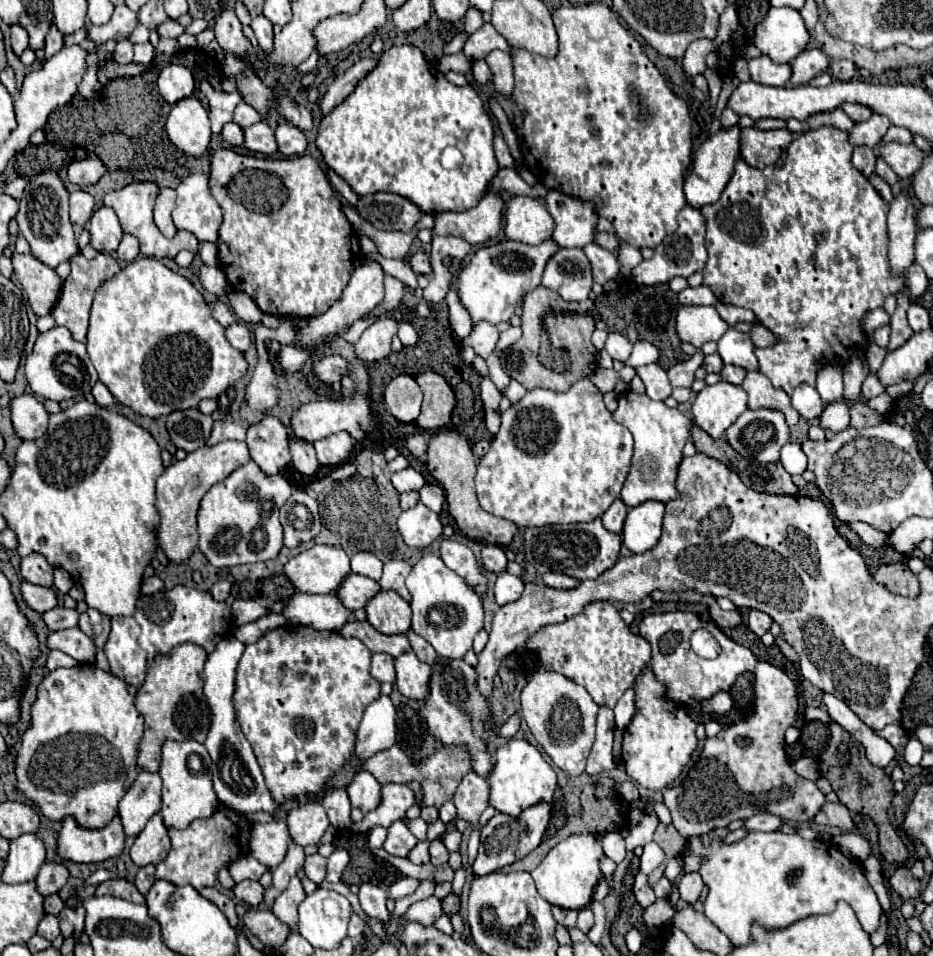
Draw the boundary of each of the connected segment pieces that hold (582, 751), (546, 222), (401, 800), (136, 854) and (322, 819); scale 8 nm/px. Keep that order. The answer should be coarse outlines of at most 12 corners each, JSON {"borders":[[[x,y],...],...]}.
{"borders":[[[563,674],[521,692],[529,730],[569,776],[585,772],[599,706]],[[529,196],[505,204],[505,236],[539,244],[551,238],[545,206]],[[385,784],[381,802],[355,832],[369,832],[377,826],[391,826],[405,818],[415,796],[407,784]],[[155,814],[131,846],[137,866],[159,864],[171,850]],[[321,802],[289,810],[295,844],[321,840],[329,818]]]}

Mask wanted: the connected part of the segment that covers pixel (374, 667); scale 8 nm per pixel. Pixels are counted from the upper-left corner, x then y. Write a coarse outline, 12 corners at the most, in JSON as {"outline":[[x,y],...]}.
{"outline":[[371,656],[371,676],[379,682],[395,682],[393,656]]}

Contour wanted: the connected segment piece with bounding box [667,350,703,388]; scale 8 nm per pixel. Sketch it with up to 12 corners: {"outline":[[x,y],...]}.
{"outline":[[703,352],[667,371],[671,386],[691,388]]}

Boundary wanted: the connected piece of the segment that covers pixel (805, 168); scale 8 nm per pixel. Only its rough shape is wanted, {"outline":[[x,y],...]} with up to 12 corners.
{"outline":[[843,130],[735,162],[703,284],[793,394],[865,354],[889,206]]}

